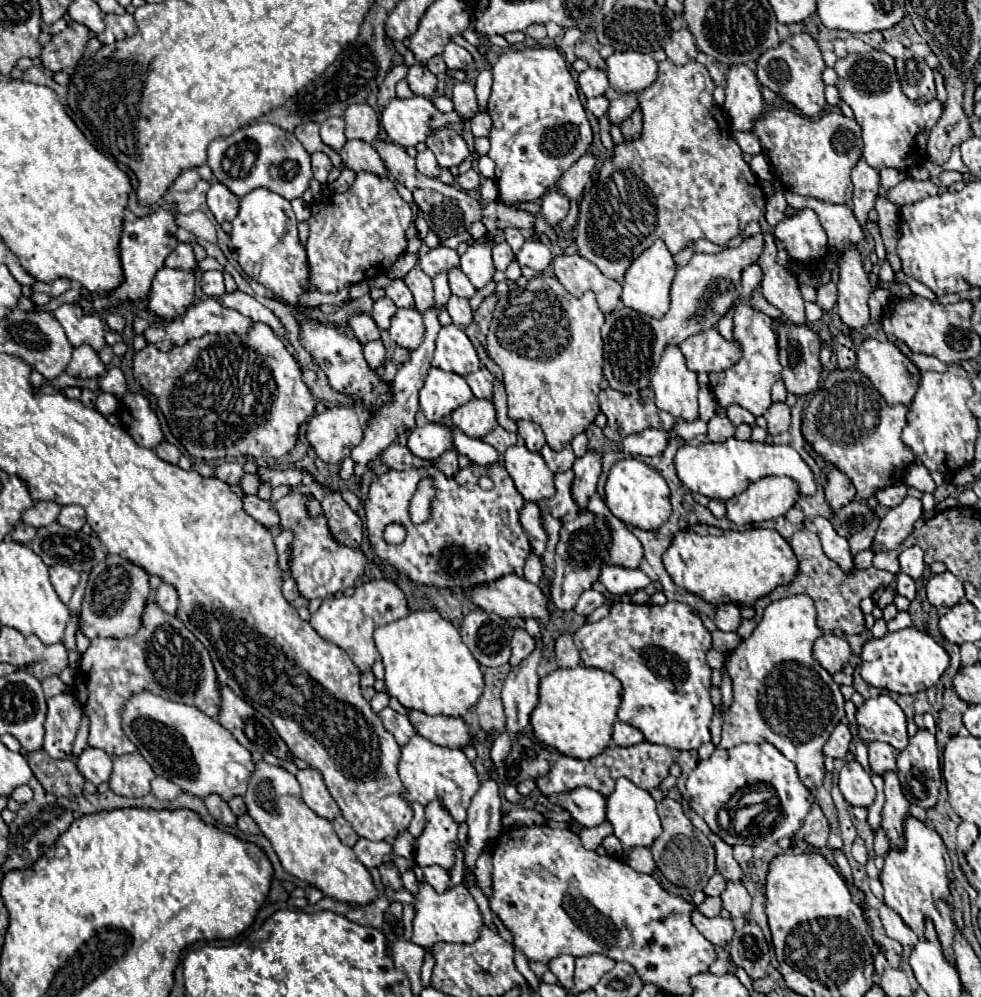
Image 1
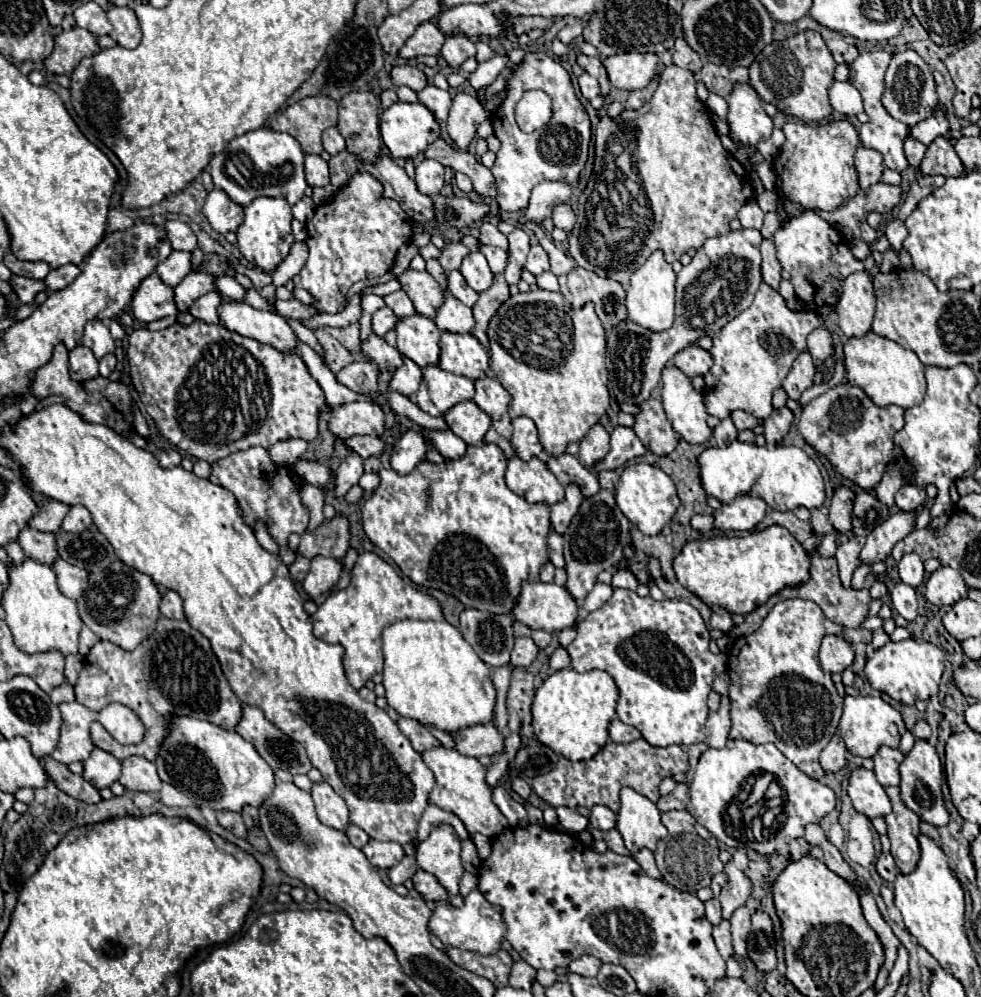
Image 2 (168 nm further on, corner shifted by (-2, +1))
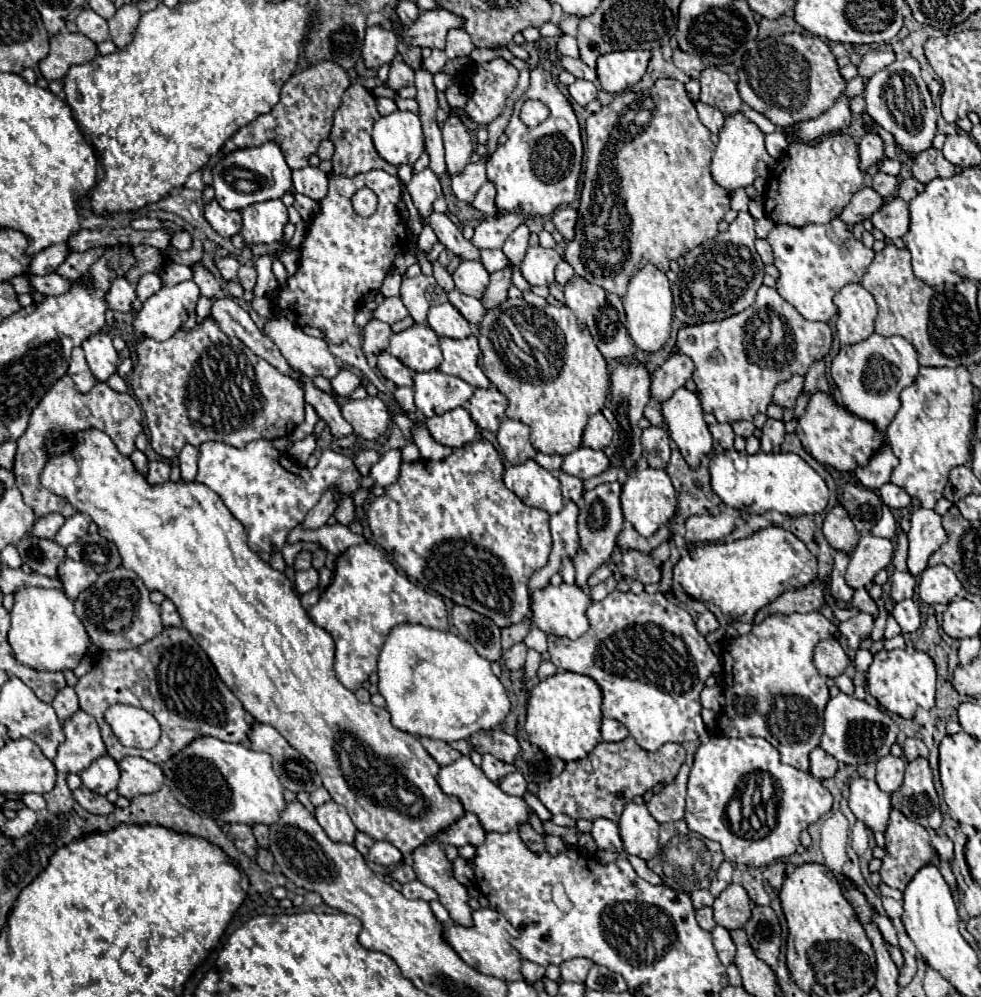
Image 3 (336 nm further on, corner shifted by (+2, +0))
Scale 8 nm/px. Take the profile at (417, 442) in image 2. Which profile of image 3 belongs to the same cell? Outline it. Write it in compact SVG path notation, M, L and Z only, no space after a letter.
M265 439L251 441L243 449L233 449L231 445L209 441L199 447L199 473L195 481L213 489L223 499L231 515L243 523L249 547L255 553L277 553L285 545L289 531L305 519L305 515L317 505L321 493L327 487L337 485L343 495L355 493L359 485L365 485L367 489L373 485L387 487L399 479L399 467L401 449L387 451L373 465L371 473L361 477L353 461L335 451L323 451L317 467L307 469L305 465L289 459L287 453L275 449L273 443Z

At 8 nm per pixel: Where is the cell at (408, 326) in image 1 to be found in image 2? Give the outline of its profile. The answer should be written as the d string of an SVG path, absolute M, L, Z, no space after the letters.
M413 314L403 318L397 326L397 350L419 368L439 364L439 336L441 330L431 318Z

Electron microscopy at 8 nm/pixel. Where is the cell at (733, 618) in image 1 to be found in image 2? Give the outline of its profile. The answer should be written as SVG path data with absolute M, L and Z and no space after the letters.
M713 608L713 614L711 614L711 620L709 620L709 626L713 630L721 630L721 632L729 632L733 628L733 620L731 620L731 614L723 608Z

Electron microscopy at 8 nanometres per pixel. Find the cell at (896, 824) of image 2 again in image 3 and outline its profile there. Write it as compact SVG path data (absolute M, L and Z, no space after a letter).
M891 809L891 819L889 819L889 827L887 827L887 831L885 831L885 857L883 857L883 865L881 865L881 869L879 869L879 875L881 875L881 879L883 879L883 883L885 885L889 885L889 887L895 887L895 889L899 889L899 891L903 891L905 889L905 885L911 881L911 877L923 867L923 865L927 865L927 863L937 863L937 857L933 855L933 851L937 851L943 859L947 859L947 861L951 861L951 857L953 857L953 843L947 839L947 837L943 837L943 843L931 843L931 833L925 829L925 827L921 827L921 825L917 825L917 823L913 823L913 821L909 821L901 811L897 811L897 809Z

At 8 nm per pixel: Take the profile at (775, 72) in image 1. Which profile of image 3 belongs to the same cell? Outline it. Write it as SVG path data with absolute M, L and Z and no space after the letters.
M787 33L757 41L749 49L739 67L737 89L749 107L769 117L777 127L785 127L823 115L845 91L845 85L837 61L823 39L815 35Z

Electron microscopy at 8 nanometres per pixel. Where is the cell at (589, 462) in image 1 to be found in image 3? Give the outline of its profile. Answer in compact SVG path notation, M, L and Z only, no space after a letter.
M597 413L589 419L585 431L583 431L583 447L589 447L589 449L595 449L595 451L601 451L609 445L613 437L613 429L609 425L609 421L603 417L603 413Z

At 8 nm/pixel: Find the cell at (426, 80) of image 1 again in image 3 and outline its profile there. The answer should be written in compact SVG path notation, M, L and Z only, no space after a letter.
M393 61L391 71L389 71L389 79L387 79L389 89L399 91L401 87L409 87L413 83L415 83L415 71L403 61Z

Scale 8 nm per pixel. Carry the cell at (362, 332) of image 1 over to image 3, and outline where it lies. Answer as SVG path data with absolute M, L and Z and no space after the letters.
M387 351L377 353L377 369L385 375L385 379L393 381L397 387L401 387L401 385L409 385L411 387L413 385L411 371L397 357L393 357Z

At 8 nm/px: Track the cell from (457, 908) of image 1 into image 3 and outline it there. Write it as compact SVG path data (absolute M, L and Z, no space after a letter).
M483 907L473 911L473 925L471 927L463 927L463 925L447 925L443 929L443 939L453 947L453 951L473 969L485 973L485 975L493 975L499 977L503 981L517 981L521 979L521 957L519 953L513 949L511 939L517 937L517 929L513 929L513 925L507 921L505 915Z

